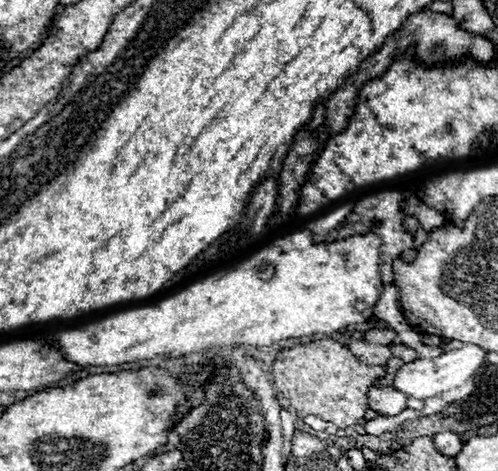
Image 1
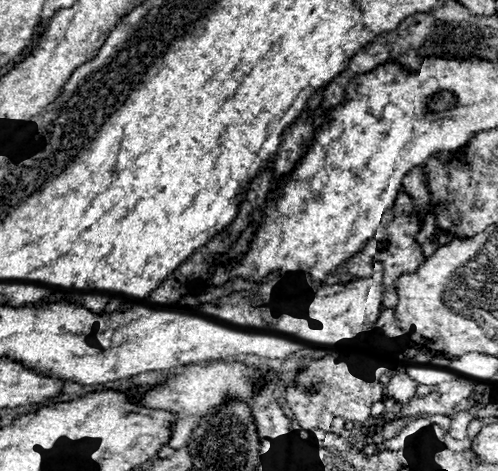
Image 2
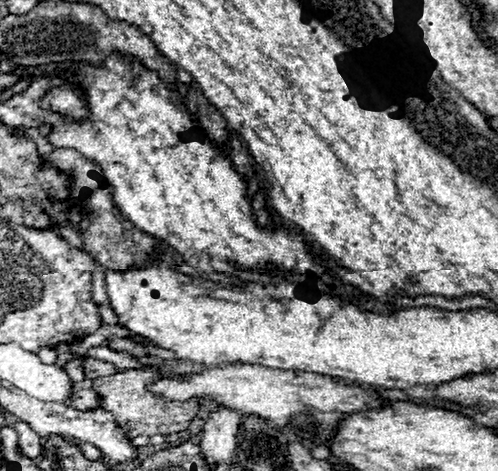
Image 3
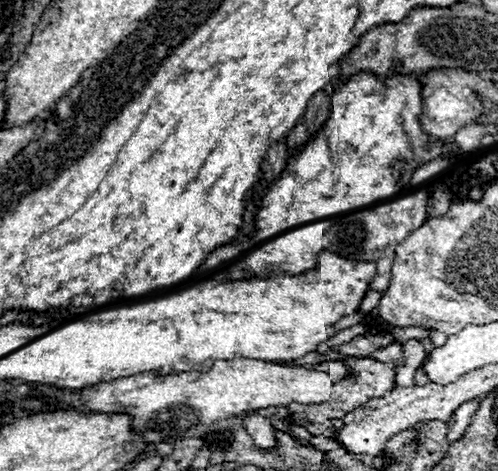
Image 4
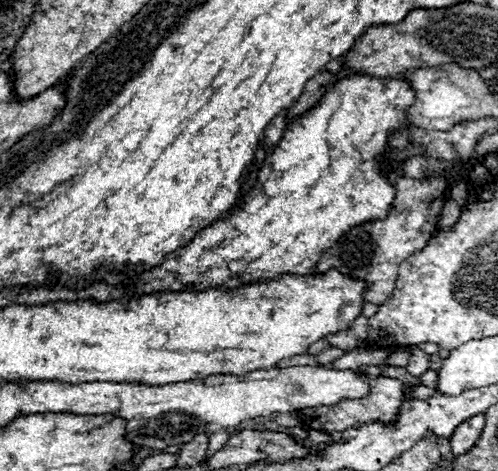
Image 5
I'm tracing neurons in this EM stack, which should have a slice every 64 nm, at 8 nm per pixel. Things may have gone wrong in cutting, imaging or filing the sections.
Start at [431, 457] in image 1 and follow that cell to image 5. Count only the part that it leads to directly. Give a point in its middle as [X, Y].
[489, 462]

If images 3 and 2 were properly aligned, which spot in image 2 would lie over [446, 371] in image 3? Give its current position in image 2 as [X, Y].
[41, 367]

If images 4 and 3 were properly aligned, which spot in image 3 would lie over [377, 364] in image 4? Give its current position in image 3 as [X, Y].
[107, 379]

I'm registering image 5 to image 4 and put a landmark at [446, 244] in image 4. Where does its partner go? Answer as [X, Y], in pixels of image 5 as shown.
[450, 262]

